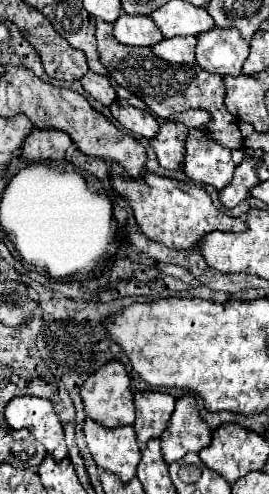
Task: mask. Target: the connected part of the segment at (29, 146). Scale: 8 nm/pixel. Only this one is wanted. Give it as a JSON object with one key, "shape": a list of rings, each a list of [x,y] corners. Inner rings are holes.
{"shape":[[[33,129],[21,147],[21,157],[27,161],[61,161],[71,143],[71,137],[63,131]]]}

